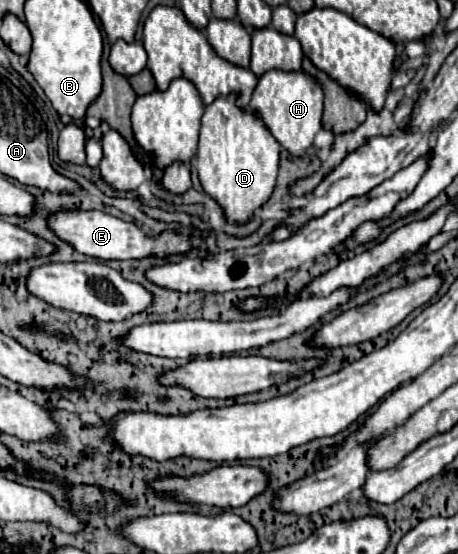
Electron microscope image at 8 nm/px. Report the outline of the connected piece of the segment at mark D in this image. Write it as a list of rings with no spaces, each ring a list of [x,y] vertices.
[[[238,93],[220,95],[214,103],[204,107],[196,155],[196,169],[202,187],[224,207],[228,223],[248,221],[252,211],[272,195],[280,157],[280,143],[260,115],[256,111],[238,107],[236,99]]]

